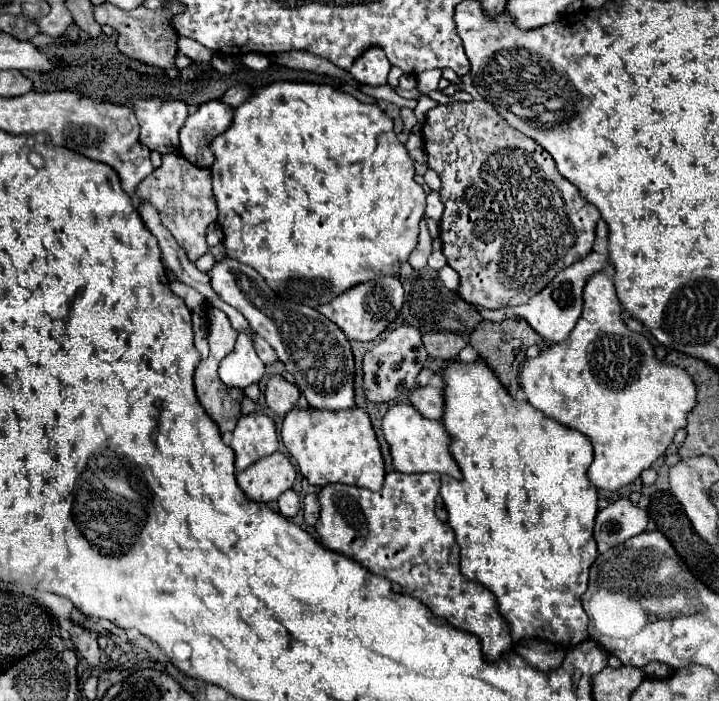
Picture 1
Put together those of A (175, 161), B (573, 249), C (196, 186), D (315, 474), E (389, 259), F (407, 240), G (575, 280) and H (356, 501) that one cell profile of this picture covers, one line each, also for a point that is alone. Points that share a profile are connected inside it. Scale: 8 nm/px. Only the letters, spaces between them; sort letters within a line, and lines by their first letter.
A C
B
D
E F
G
H

